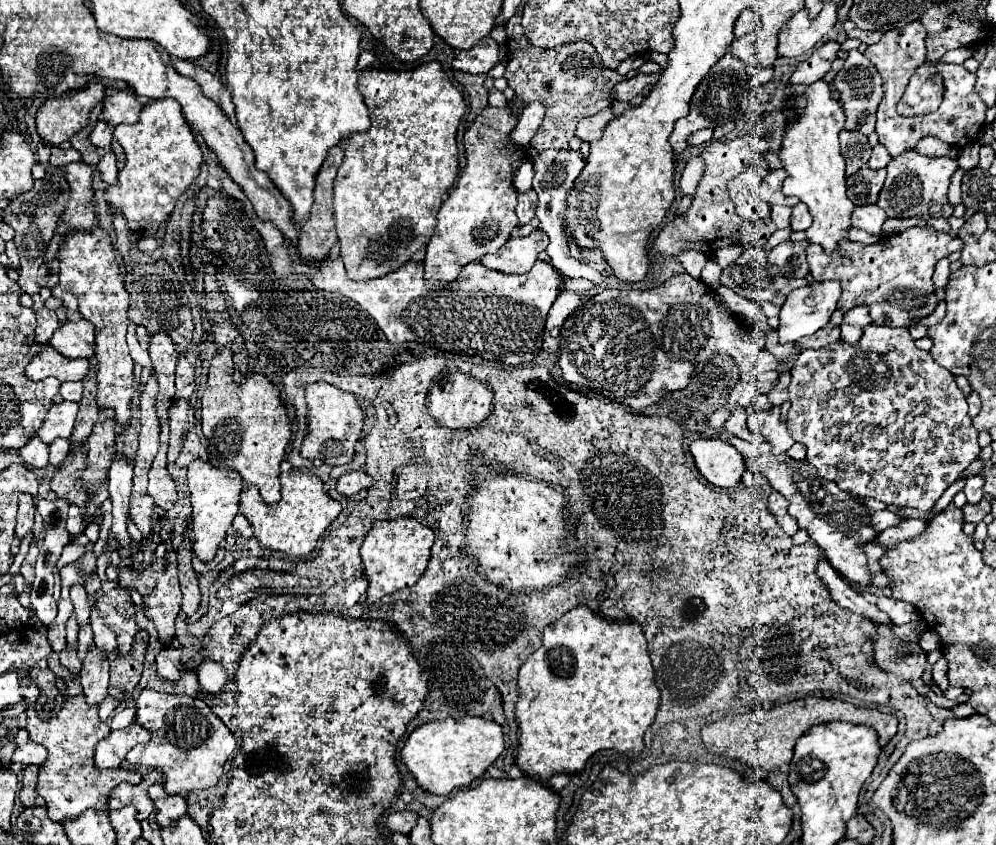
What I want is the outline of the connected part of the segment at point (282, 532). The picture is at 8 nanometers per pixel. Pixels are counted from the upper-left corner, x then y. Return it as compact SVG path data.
M311 471L281 473L281 501L269 505L261 499L255 485L247 485L241 493L241 511L255 529L255 537L263 547L283 551L293 557L309 555L329 523L341 513L341 505L323 491L323 481Z

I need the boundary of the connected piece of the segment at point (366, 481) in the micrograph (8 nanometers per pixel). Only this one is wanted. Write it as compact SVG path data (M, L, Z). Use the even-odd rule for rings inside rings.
M351 471L347 475L341 475L339 481L337 481L337 491L341 495L355 495L359 493L361 489L367 489L371 487L371 477L367 473L361 473L361 471Z

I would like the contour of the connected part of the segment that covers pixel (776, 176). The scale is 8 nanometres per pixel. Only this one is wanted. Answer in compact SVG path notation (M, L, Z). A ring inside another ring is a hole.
M773 169L771 175L767 175L760 183L758 197L770 205L795 206L799 199L795 196L785 196L781 191L785 177L787 177L787 173L783 169Z

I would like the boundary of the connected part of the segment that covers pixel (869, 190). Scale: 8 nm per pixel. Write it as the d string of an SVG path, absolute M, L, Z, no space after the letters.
M861 167L855 175L847 177L847 195L855 205L871 205L877 203L879 191L885 181L885 169L873 171L869 167Z

